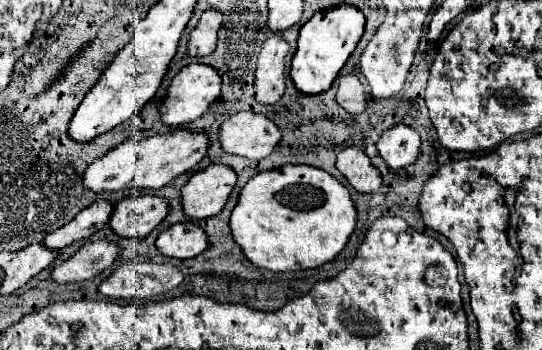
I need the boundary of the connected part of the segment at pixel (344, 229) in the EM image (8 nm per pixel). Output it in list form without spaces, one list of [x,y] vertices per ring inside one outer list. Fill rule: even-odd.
[[[286,164],[276,170],[258,172],[240,190],[238,204],[230,216],[232,238],[242,248],[244,256],[258,268],[266,268],[272,272],[318,268],[330,262],[346,246],[350,234],[354,232],[354,226],[356,226],[356,208],[348,194],[348,188],[342,186],[328,172],[308,164],[298,166]]]

